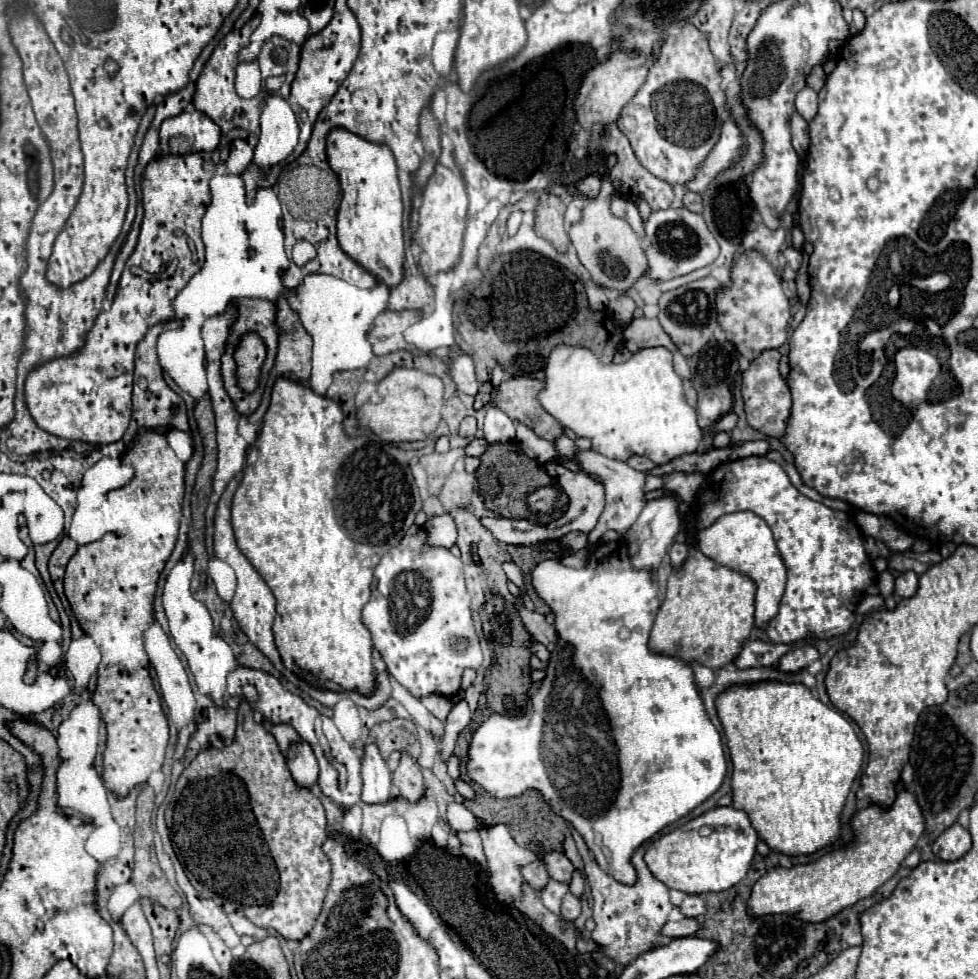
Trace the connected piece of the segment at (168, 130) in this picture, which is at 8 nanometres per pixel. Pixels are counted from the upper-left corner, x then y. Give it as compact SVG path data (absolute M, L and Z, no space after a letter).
M183 111L161 125L161 151L167 155L187 155L195 151L215 151L221 143L221 127L201 111Z

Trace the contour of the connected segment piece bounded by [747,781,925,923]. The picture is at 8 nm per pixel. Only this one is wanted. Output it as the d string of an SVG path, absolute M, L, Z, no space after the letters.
M901 781L895 783L895 791L897 799L889 809L871 803L855 815L853 845L835 849L809 865L767 871L767 875L763 875L753 887L753 895L747 903L751 913L791 913L795 917L803 917L803 921L819 923L839 913L839 909L869 897L877 887L889 881L899 869L901 861L913 851L925 829L925 817L917 797L903 787Z

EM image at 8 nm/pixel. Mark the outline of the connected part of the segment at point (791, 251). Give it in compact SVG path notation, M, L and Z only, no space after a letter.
M789 247L789 249L785 249L783 257L785 257L785 263L787 263L787 265L789 265L793 271L797 271L797 269L801 267L801 259L803 259L803 253L801 253L799 249L795 249L795 247Z

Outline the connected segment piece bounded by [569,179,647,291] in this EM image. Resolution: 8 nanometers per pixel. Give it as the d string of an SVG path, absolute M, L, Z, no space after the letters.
M605 179L599 197L585 203L583 217L569 229L569 237L577 249L579 261L587 267L591 279L597 285L615 291L627 291L629 287L633 287L635 281L639 281L647 273L647 257L641 249L641 239L635 235L631 225L625 219L619 221L619 217L615 217L609 211L611 197L613 197L613 185Z

